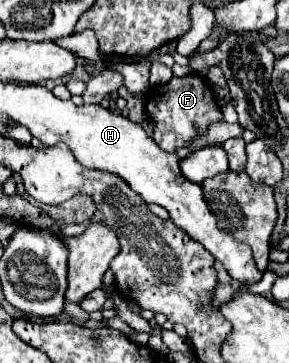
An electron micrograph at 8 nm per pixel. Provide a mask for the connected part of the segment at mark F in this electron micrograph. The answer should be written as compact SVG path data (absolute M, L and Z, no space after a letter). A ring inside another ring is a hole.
M189 74L183 78L173 76L167 84L157 86L157 90L153 86L147 94L145 110L147 110L149 118L155 122L153 140L165 152L175 152L177 148L185 146L195 136L201 136L211 122L223 120L223 114L215 100L213 90L209 88L207 80L199 74Z

